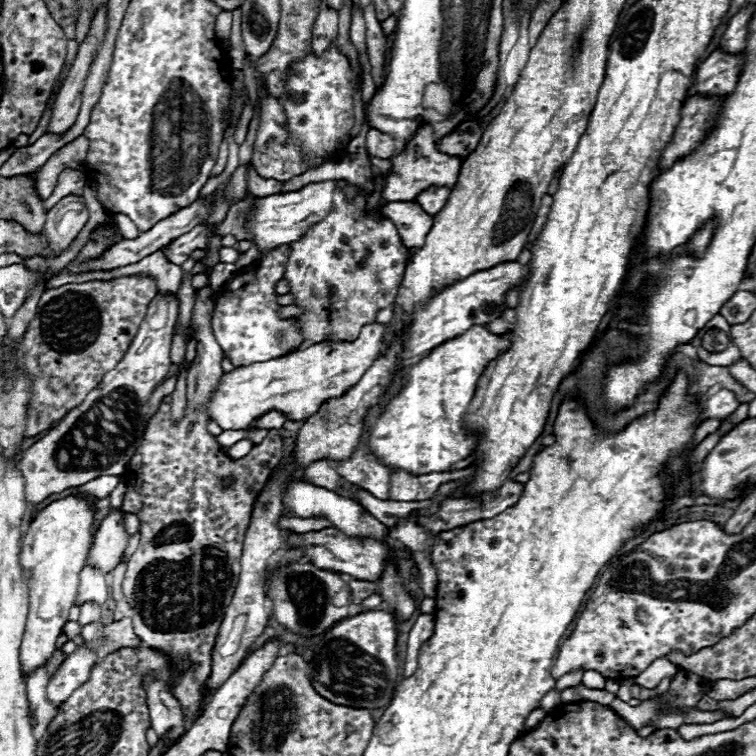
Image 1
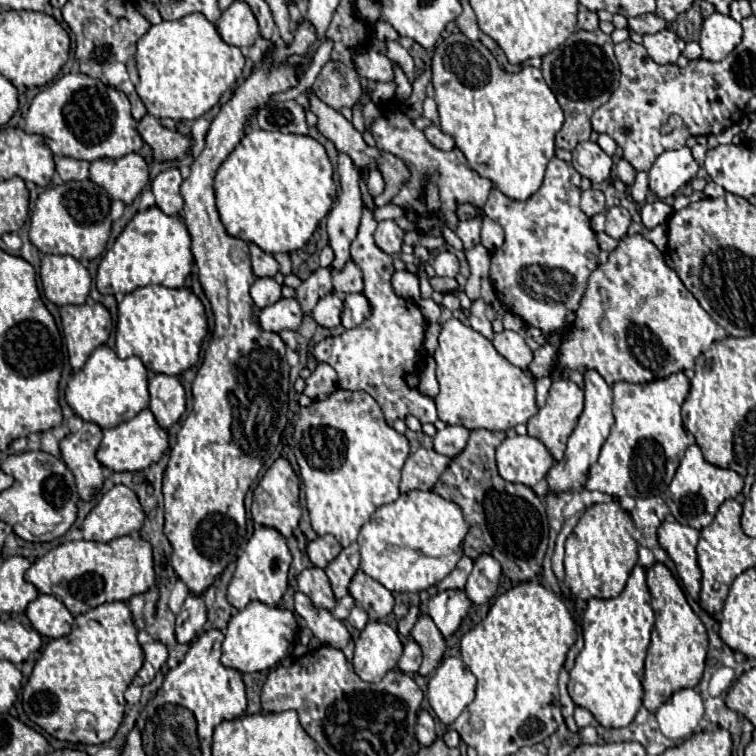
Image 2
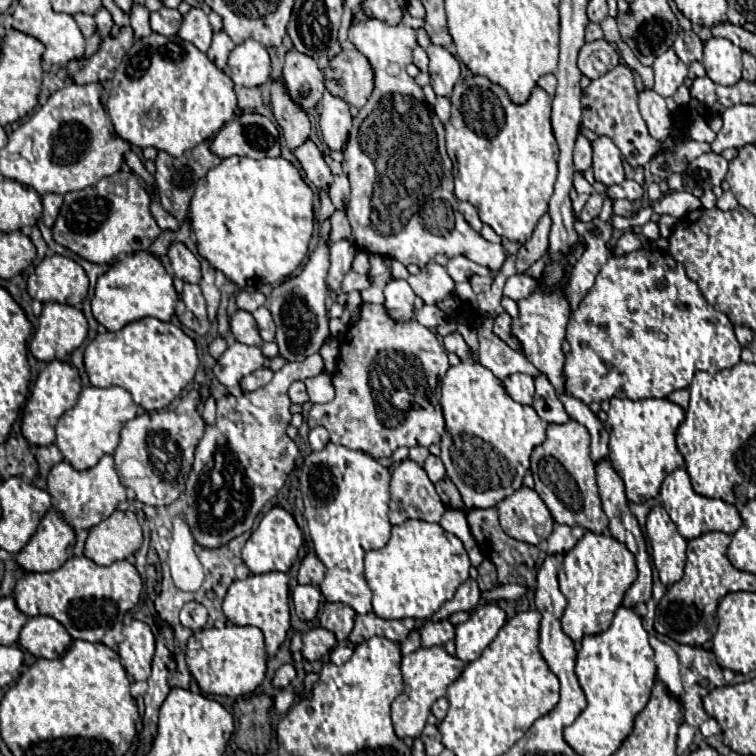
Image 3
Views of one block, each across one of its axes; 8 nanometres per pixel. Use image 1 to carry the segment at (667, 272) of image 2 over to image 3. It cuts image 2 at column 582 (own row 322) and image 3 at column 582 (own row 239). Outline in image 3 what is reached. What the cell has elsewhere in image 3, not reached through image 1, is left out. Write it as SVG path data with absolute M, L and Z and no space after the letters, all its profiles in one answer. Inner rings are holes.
M650 248L650 250L634 250L628 252L620 258L610 258L602 270L596 276L596 282L592 286L592 290L586 294L586 298L580 302L578 310L572 312L568 326L566 326L566 338L570 342L570 354L566 356L566 364L564 364L564 376L566 376L566 392L580 398L582 402L590 404L590 402L602 402L602 400L610 400L612 396L618 398L628 398L628 400L644 400L644 398L666 398L670 392L678 390L678 388L686 388L692 382L692 376L698 372L700 366L708 368L716 368L716 370L724 370L724 368L732 368L734 364L740 362L740 352L742 346L738 344L736 336L734 336L734 326L732 322L720 314L712 304L708 304L708 300L704 300L702 292L698 290L698 284L694 280L690 280L684 272L684 266L680 262L676 262L672 256L668 256L668 252L658 250L658 248Z

